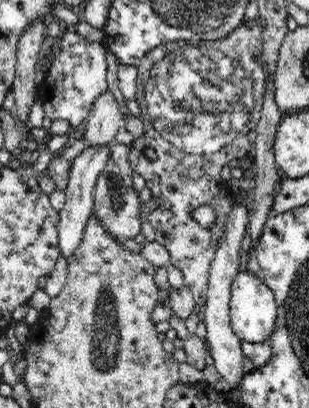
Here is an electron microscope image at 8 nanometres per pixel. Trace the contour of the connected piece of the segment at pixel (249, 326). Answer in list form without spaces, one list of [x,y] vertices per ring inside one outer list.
[[[238,271],[231,286],[230,316],[233,331],[242,341],[253,344],[269,342],[277,326],[277,304],[272,290],[259,276],[249,271]]]

